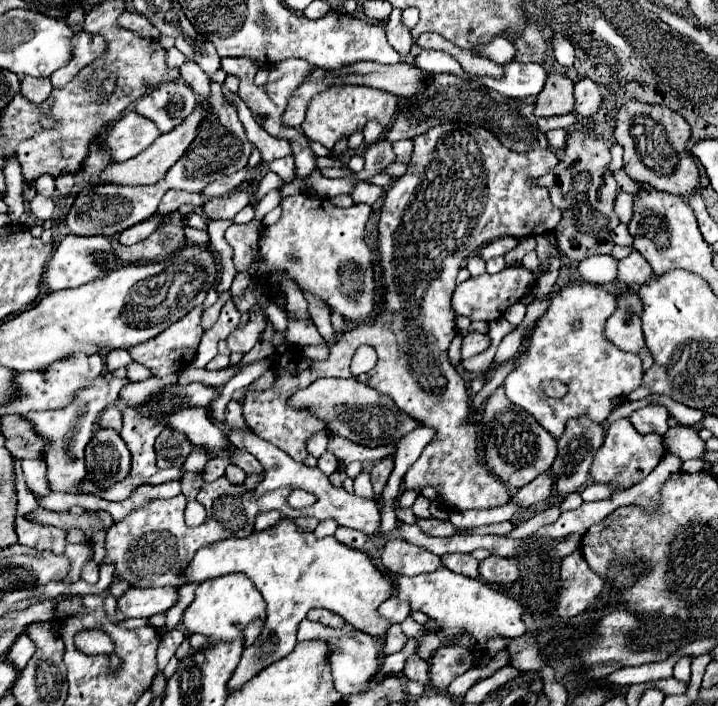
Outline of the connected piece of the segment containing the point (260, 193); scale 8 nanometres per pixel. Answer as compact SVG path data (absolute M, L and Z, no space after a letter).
M269 172L269 174L265 174L249 206L253 206L253 208L255 208L255 206L259 204L259 200L261 200L261 198L263 198L263 196L265 196L267 192L271 192L271 190L275 190L275 188L279 188L279 186L281 186L281 178L279 178L277 174L273 174L273 172Z

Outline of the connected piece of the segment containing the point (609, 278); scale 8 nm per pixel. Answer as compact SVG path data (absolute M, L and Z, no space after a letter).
M589 256L579 264L579 274L585 282L609 284L617 278L617 260L613 256Z

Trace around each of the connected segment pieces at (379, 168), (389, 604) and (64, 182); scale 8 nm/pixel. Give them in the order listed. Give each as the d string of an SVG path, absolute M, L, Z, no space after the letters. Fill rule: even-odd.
M385 138L377 140L375 144L371 144L365 152L365 168L355 174L357 180L363 180L363 178L371 178L379 172L383 172L389 164L395 162L395 152L393 152L393 144L387 142Z
M387 598L381 606L379 606L379 616L389 620L389 622L403 622L409 616L409 608L407 604L395 600L395 598Z
M63 172L61 176L55 178L55 188L57 188L57 192L61 196L67 196L71 192L71 188L73 188L73 176L67 174L67 172Z

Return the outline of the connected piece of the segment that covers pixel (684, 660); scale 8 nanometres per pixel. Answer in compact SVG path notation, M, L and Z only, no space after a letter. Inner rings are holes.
M681 656L679 660L677 660L677 664L675 664L675 678L677 680L681 680L681 682L685 682L685 684L689 684L689 676L691 676L691 660L693 660L693 656Z

